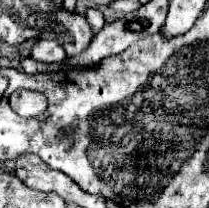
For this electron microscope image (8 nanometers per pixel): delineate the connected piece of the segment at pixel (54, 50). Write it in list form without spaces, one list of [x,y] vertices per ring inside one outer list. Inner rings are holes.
[[[38,40],[32,46],[32,58],[44,64],[52,64],[52,62],[64,62],[68,56],[64,52],[64,48],[56,42],[56,40]]]

